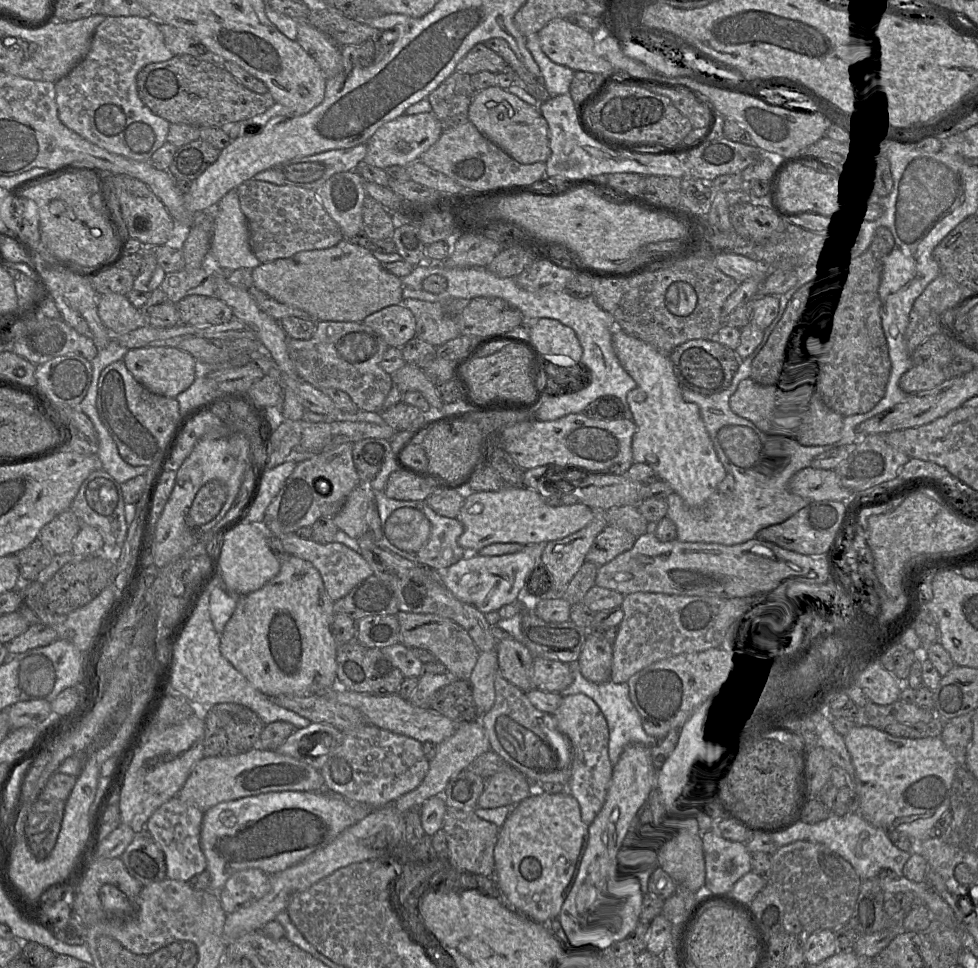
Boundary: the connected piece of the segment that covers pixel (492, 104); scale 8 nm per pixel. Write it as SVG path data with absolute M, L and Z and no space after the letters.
M498 86L477 91L468 110L468 121L487 139L521 164L546 162L551 154L548 124L533 106Z

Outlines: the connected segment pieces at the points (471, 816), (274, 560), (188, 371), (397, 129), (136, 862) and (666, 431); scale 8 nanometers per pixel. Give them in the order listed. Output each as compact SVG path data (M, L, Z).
M448 807L442 829L447 836L447 858L455 869L469 871L476 875L493 876L495 873L494 848L498 841L500 827L480 818L474 810Z
M242 523L222 536L217 558L224 589L236 596L246 596L267 584L280 571L281 561L271 551L266 531L258 525Z
M145 347L129 349L123 358L133 377L150 392L176 398L188 389L196 378L196 360L189 353L176 347Z
M431 112L416 115L402 115L380 127L366 143L367 154L363 163L386 169L392 165L406 167L418 161L443 133L443 127L435 114Z
M147 829L136 832L134 839L120 856L126 869L142 885L167 878L165 855Z
M616 326L612 334L612 344L621 366L636 382L636 387L627 393L626 398L636 425L632 438L634 463L649 465L659 479L667 482L688 507L696 508L703 505L718 490L727 472L717 456L699 407L683 399L682 387L674 374L669 355L659 352L648 343L617 329Z

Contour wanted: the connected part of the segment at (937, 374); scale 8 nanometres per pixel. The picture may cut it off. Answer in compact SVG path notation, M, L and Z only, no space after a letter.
M912 365L899 381L900 389L907 395L928 391L946 380L944 371L939 366Z

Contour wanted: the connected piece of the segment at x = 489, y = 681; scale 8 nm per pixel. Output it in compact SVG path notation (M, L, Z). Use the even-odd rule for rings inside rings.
M496 649L488 652L479 652L469 682L473 687L473 698L481 717L490 711L494 705L494 680L498 672L499 665Z

